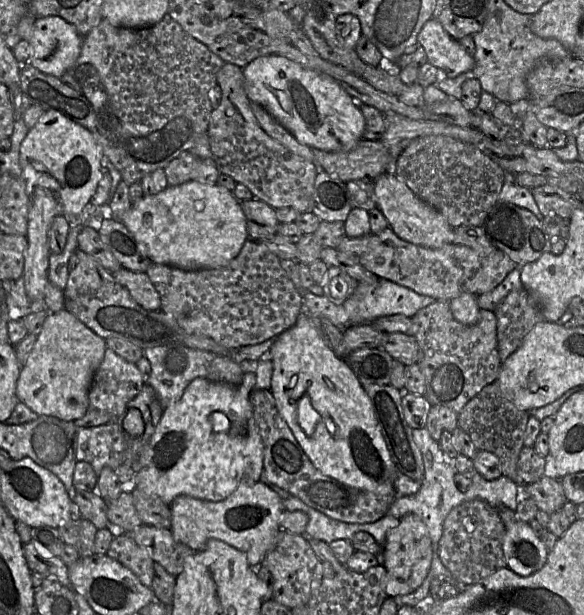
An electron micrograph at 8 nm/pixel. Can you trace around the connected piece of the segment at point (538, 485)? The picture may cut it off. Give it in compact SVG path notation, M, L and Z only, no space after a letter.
M545 475L537 482L525 485L525 494L534 500L540 510L549 514L561 509L567 501L560 479Z

